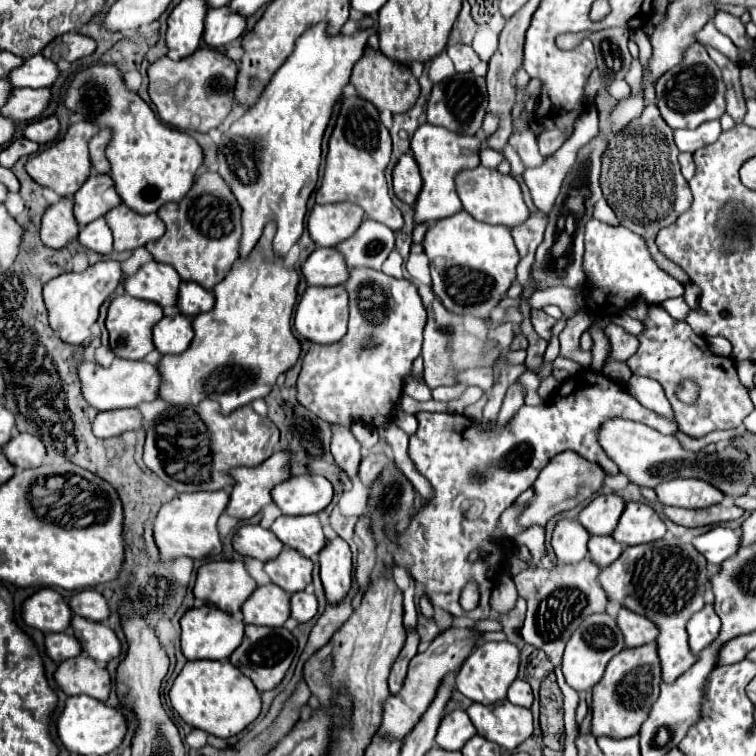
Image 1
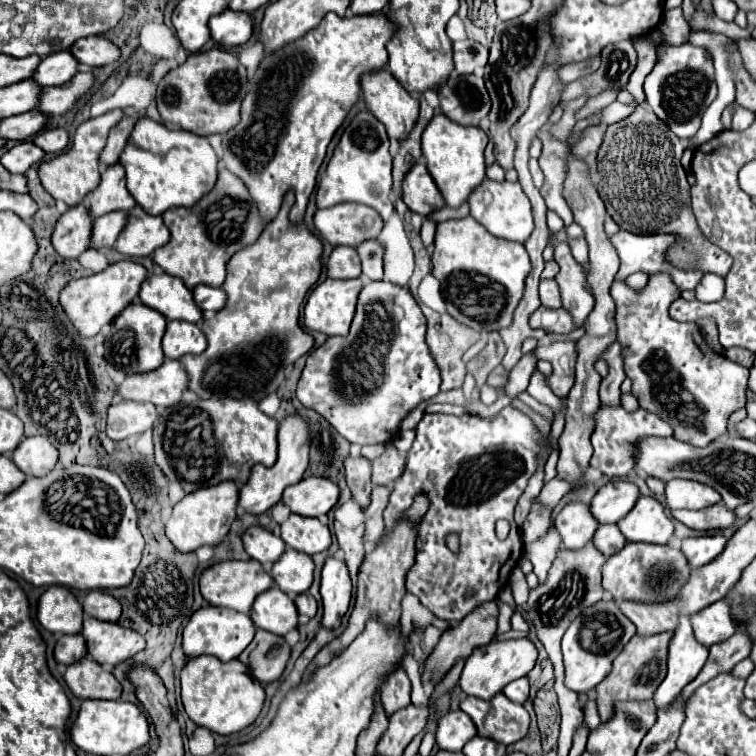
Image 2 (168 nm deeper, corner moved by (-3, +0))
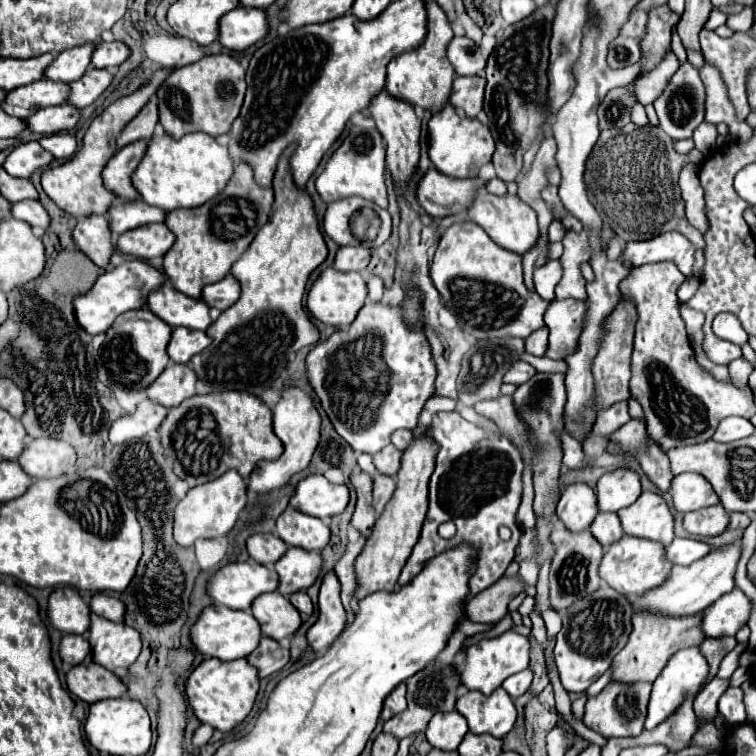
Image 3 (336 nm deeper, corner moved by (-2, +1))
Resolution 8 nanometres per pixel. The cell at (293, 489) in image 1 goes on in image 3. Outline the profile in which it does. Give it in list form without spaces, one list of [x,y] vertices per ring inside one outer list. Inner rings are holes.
[[[307,476],[297,484],[289,504],[309,516],[335,516],[347,508],[349,488],[345,484],[331,484],[325,476]]]

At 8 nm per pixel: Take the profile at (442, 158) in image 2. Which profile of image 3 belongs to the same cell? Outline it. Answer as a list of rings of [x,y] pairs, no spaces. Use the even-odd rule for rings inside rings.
[[[445,104],[441,112],[431,116],[427,126],[429,126],[429,158],[439,172],[453,178],[475,178],[479,174],[479,168],[491,162],[495,142],[489,128],[481,124],[477,118],[459,116],[451,104]]]

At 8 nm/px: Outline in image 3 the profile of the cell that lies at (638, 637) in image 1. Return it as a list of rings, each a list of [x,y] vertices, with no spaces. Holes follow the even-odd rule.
[[[741,540],[709,552],[705,558],[693,562],[691,566],[685,566],[685,568],[673,566],[667,582],[649,590],[647,594],[643,594],[633,604],[633,608],[651,610],[655,614],[665,614],[665,616],[691,616],[691,614],[697,614],[697,612],[709,608],[723,594],[733,590],[733,586],[735,586],[733,576],[735,576],[735,568],[739,562],[739,552],[741,552]]]

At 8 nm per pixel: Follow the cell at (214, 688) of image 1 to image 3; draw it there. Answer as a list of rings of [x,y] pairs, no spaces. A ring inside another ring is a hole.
[[[207,658],[191,672],[191,676],[187,678],[187,686],[185,686],[187,702],[191,704],[195,716],[203,724],[209,724],[221,732],[229,732],[239,722],[245,720],[245,716],[251,712],[251,708],[255,704],[257,692],[259,692],[257,670],[253,666],[249,666],[249,662],[245,658],[231,660],[231,662]]]

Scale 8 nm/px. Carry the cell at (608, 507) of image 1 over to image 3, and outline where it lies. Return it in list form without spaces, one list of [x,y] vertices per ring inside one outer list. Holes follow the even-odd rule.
[[[617,468],[605,472],[597,482],[597,498],[601,512],[617,512],[631,506],[641,496],[641,478],[635,470]]]

